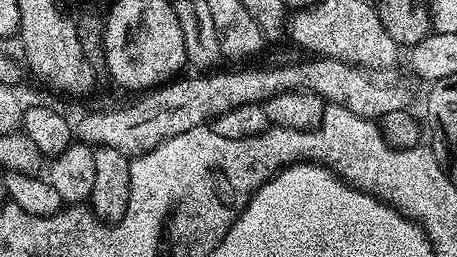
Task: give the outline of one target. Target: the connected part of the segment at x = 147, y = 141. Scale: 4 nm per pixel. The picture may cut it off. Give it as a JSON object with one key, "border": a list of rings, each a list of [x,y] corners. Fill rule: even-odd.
{"border":[[[329,56],[306,59],[302,64],[286,64],[282,68],[246,66],[242,72],[217,71],[215,74],[192,74],[196,76],[189,80],[176,78],[143,93],[125,108],[92,112],[82,117],[80,121],[75,121],[74,132],[89,146],[113,148],[123,156],[135,158],[158,146],[166,138],[174,138],[174,134],[186,134],[186,130],[205,127],[213,116],[226,114],[226,110],[234,110],[234,106],[263,104],[279,92],[313,92],[328,104],[341,104],[346,110],[374,121],[411,105],[412,88],[407,78],[395,76],[395,71],[358,68],[355,64],[347,64]]]}

